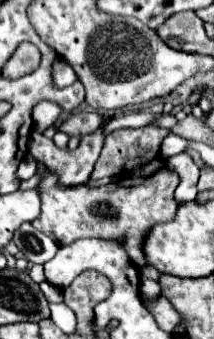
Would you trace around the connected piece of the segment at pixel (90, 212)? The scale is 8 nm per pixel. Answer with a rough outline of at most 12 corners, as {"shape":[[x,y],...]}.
{"shape":[[178,173],[122,177],[98,189],[38,185],[34,227],[68,245],[142,239],[174,219]]}

